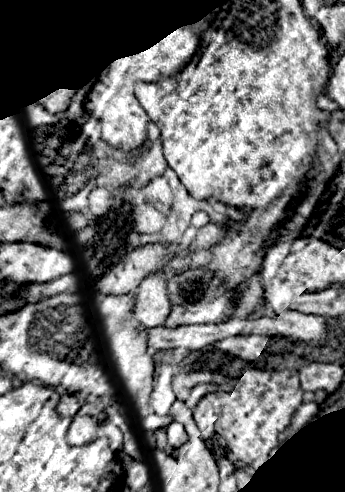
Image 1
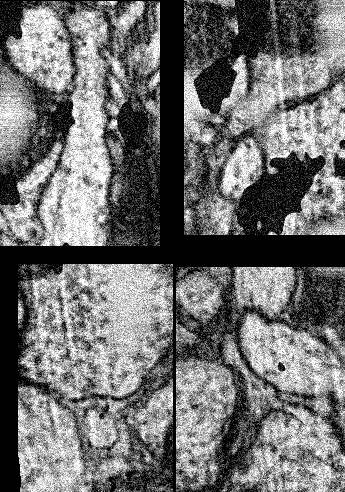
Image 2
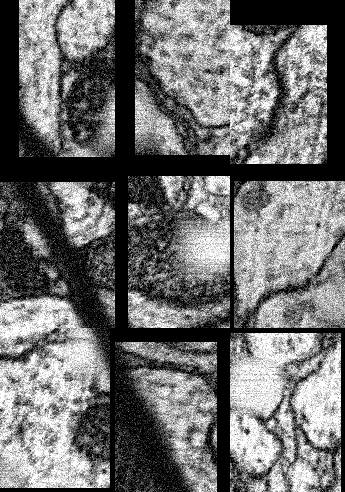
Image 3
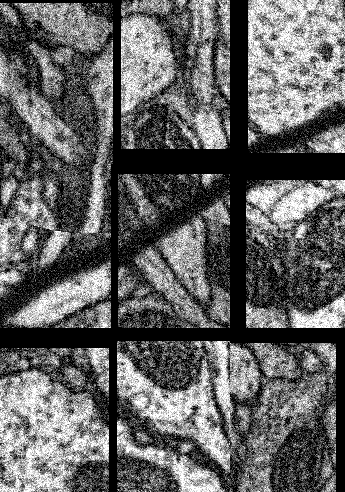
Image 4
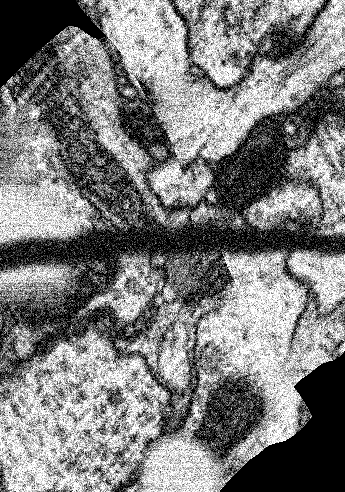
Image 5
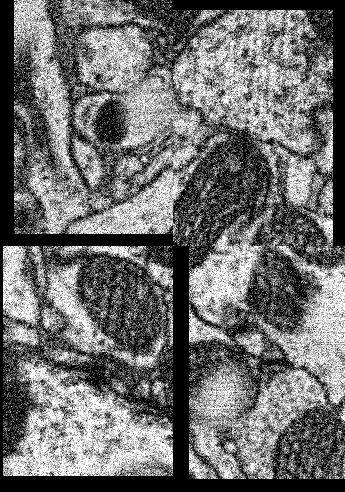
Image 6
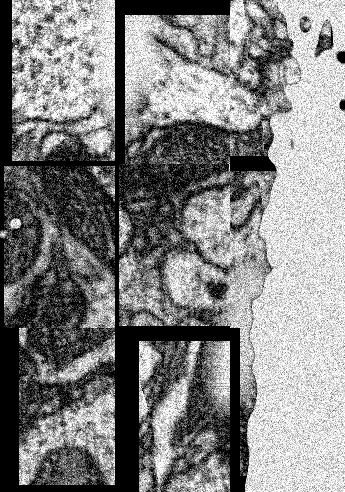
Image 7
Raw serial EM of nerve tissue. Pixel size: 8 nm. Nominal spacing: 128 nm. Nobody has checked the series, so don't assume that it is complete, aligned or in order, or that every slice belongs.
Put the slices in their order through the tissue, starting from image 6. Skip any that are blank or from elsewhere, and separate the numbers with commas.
6, 7, 1, 4, 2, 3, 5

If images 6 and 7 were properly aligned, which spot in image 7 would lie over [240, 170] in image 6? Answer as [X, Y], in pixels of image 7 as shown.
[56, 155]

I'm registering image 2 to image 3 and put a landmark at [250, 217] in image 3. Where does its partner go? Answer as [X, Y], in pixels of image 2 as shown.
[69, 458]

